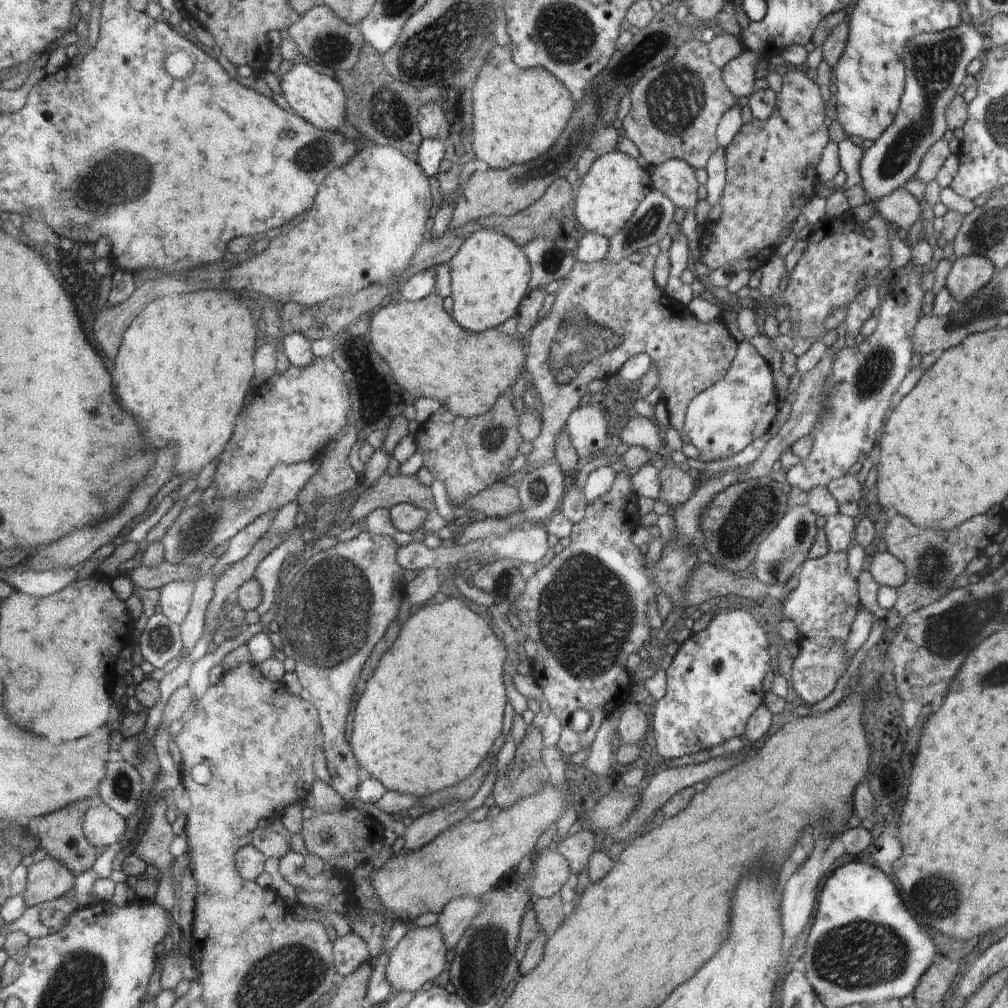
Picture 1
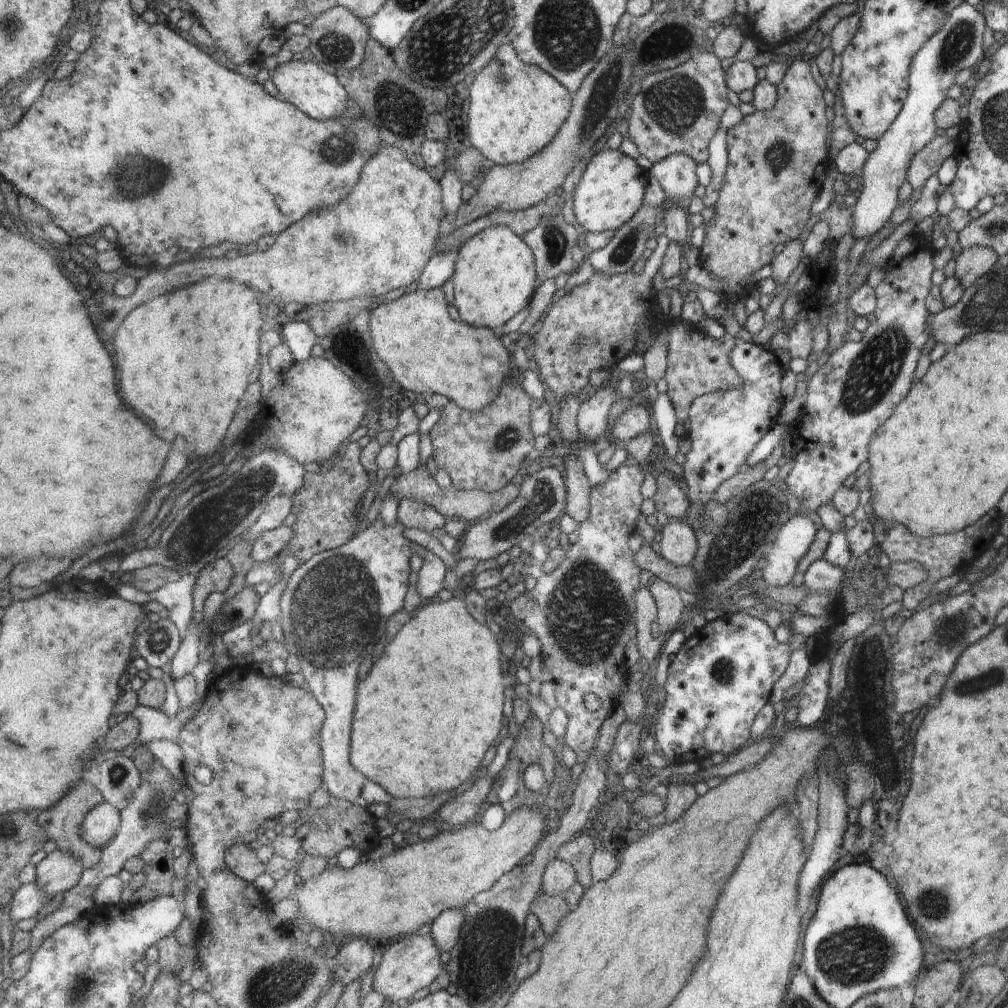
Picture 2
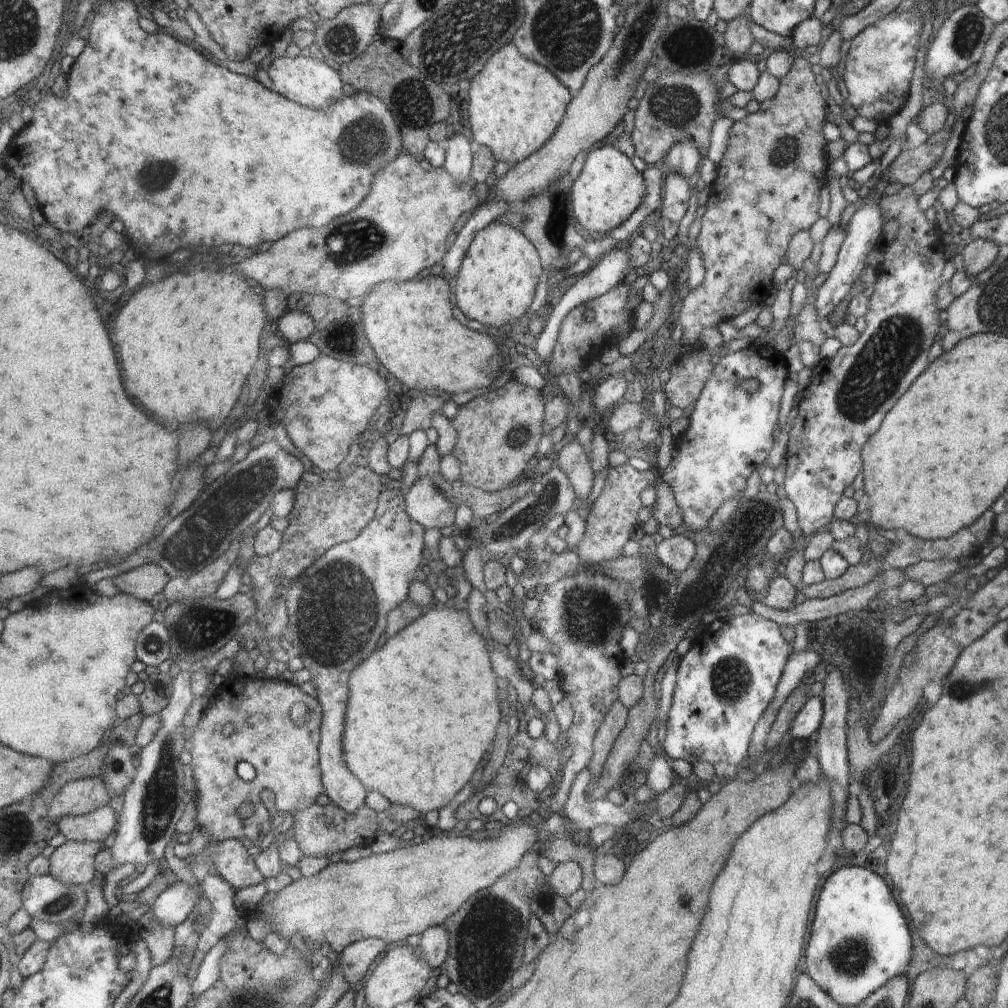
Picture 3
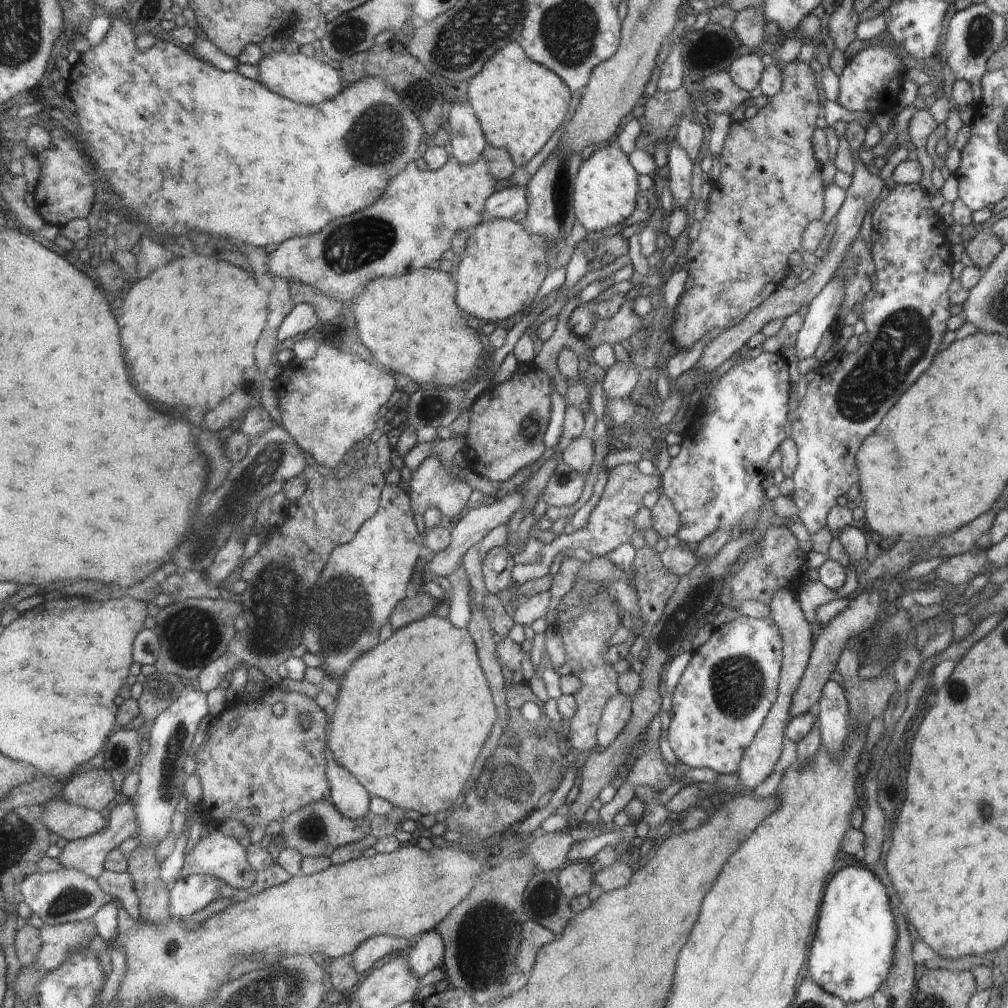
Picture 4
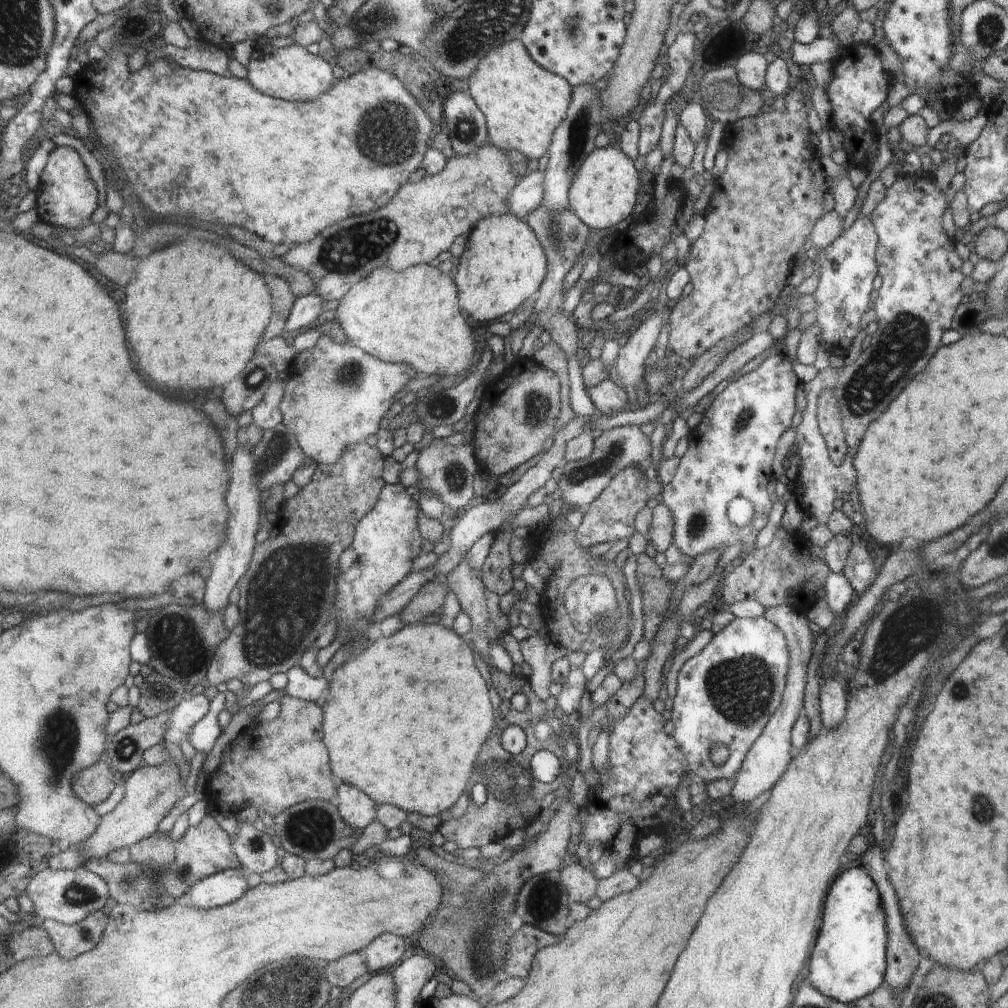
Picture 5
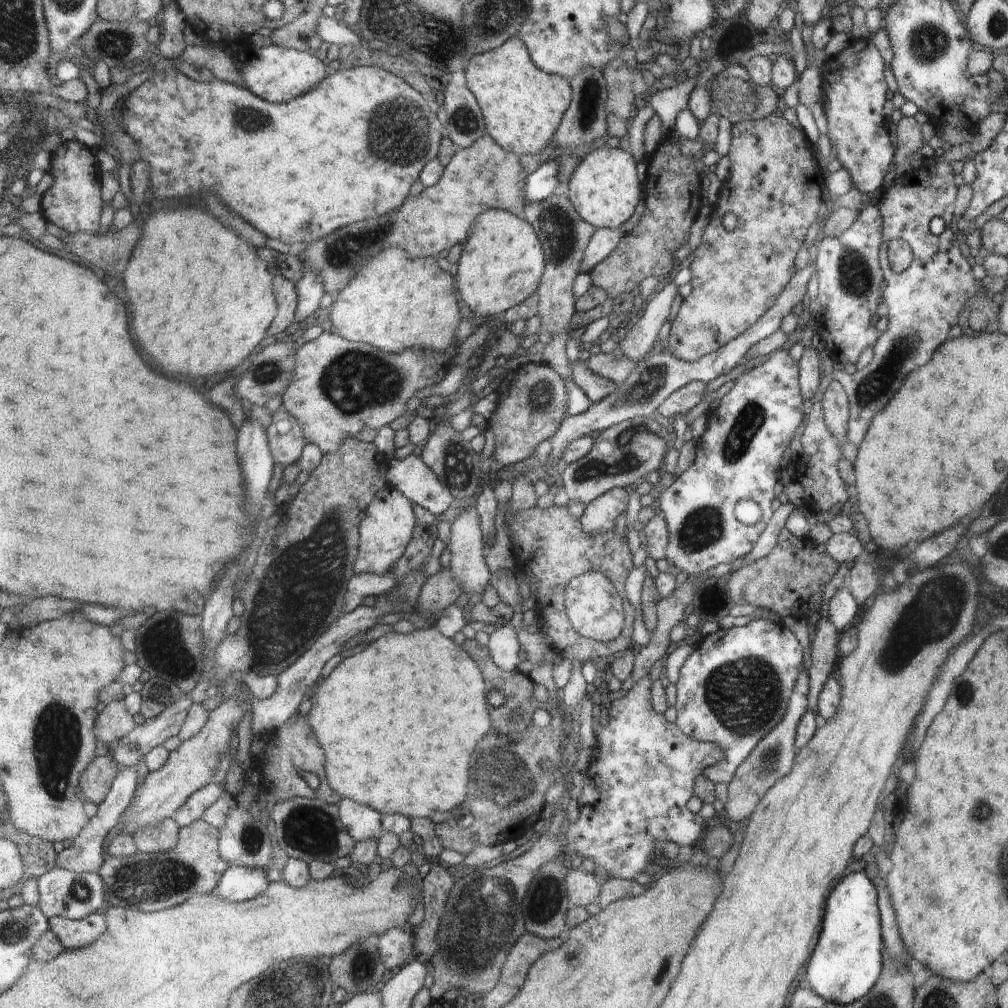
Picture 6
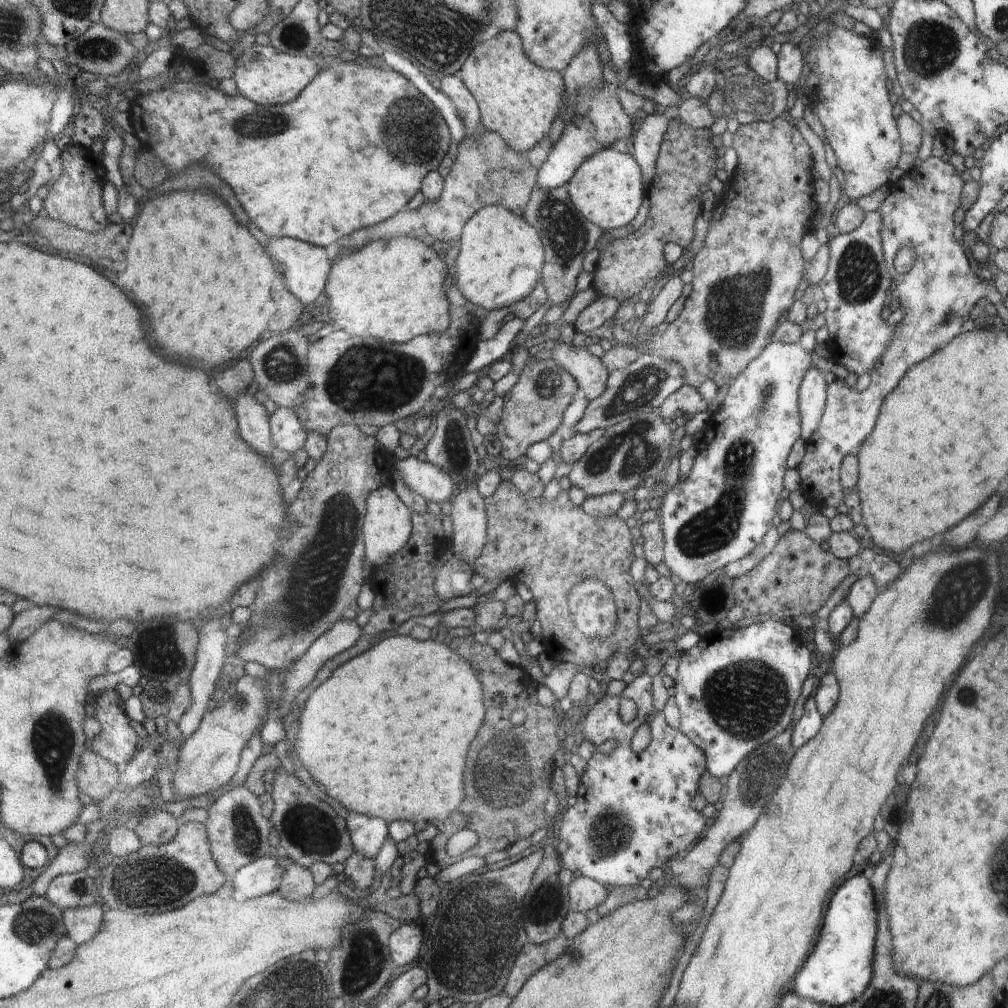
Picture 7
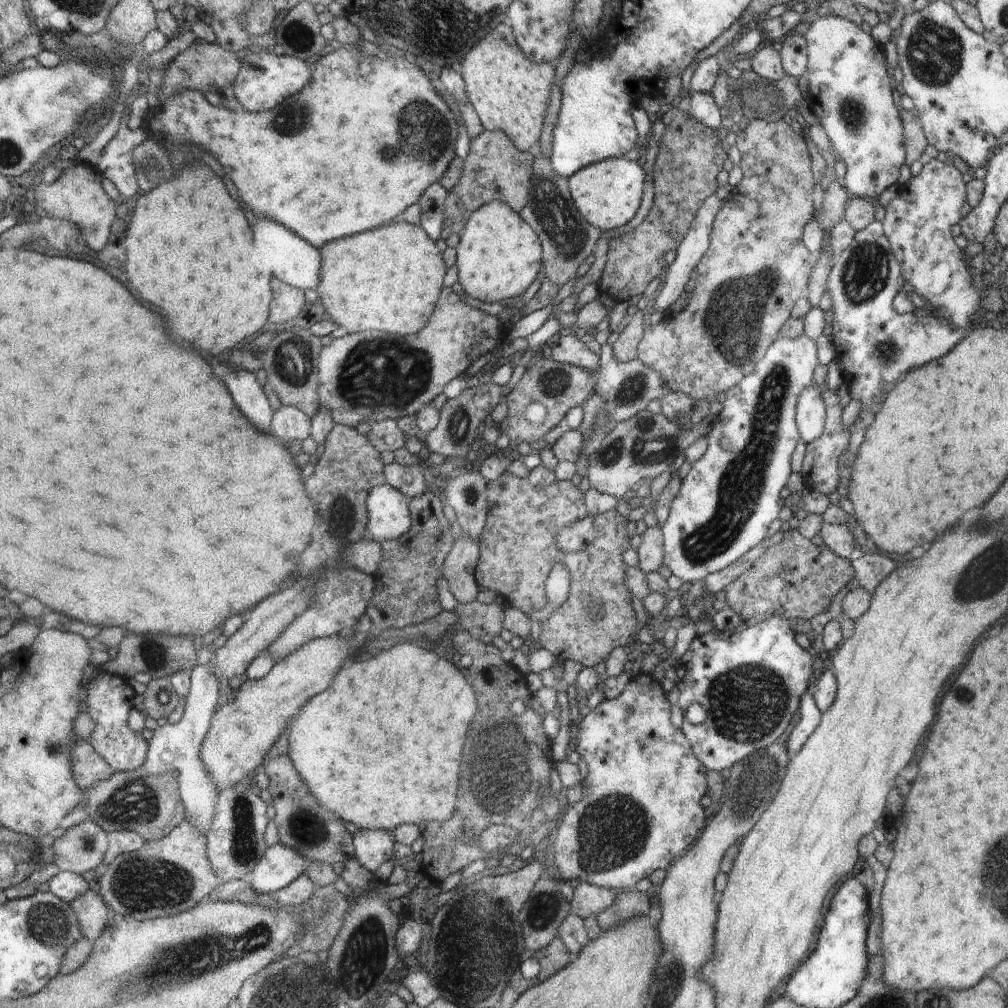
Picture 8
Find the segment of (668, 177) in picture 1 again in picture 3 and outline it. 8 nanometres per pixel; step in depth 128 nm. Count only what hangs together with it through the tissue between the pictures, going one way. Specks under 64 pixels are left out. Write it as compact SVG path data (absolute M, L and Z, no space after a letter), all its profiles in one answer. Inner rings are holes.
M688 138L688 140L676 142L675 146L667 153L661 167L665 174L669 171L672 174L690 178L696 172L701 159L698 144L694 144L694 140Z

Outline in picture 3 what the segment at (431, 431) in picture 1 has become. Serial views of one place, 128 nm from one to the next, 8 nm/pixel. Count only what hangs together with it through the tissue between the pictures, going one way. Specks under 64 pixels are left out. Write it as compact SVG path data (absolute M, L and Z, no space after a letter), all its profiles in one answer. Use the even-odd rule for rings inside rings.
M512 378L498 390L486 392L482 396L462 404L456 412L456 416L451 420L454 430L456 430L456 444L450 452L460 464L459 478L464 484L490 492L501 492L506 490L526 468L526 462L534 456L538 442L542 442L542 412L544 402L540 390L532 390L530 386Z

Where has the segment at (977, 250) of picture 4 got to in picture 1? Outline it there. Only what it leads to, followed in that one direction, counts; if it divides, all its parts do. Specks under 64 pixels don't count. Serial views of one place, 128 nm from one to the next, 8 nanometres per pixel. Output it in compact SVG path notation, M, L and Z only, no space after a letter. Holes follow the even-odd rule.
M970 254L960 258L953 257L945 286L957 305L960 305L990 282L992 272L992 260L984 256Z

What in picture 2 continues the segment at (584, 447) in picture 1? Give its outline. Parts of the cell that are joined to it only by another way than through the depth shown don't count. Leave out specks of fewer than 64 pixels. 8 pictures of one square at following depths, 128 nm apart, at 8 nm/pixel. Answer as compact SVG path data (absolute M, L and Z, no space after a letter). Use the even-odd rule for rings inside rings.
M604 384L600 386L597 392L591 397L588 398L585 402L580 403L580 408L578 409L578 416L577 416L577 426L578 430L581 434L581 438L584 438L584 441L580 442L583 445L592 444L597 438L604 434L609 434L608 432L608 412L612 404L614 404L616 400L616 390L613 384Z

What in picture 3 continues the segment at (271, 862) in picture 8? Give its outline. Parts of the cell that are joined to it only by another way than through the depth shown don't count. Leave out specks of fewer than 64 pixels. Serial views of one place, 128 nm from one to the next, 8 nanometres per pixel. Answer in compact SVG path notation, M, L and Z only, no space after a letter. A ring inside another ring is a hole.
M178 880L157 898L152 906L153 914L162 924L177 928L191 918L198 902L197 892L186 882Z

